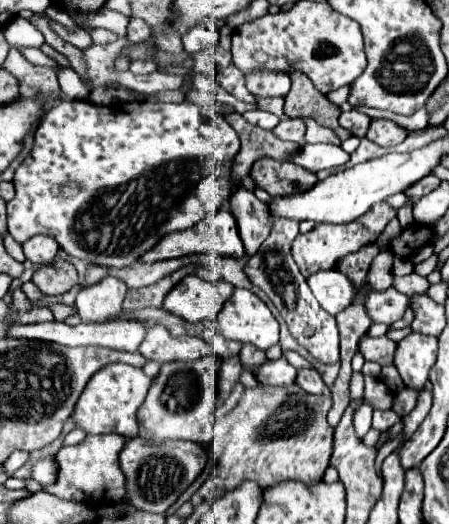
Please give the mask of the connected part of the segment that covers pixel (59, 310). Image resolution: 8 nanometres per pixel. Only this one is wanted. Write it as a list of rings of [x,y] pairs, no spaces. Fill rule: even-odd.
[[[55,303],[50,307],[56,321],[64,321],[67,317],[74,314],[74,308],[62,303]]]

